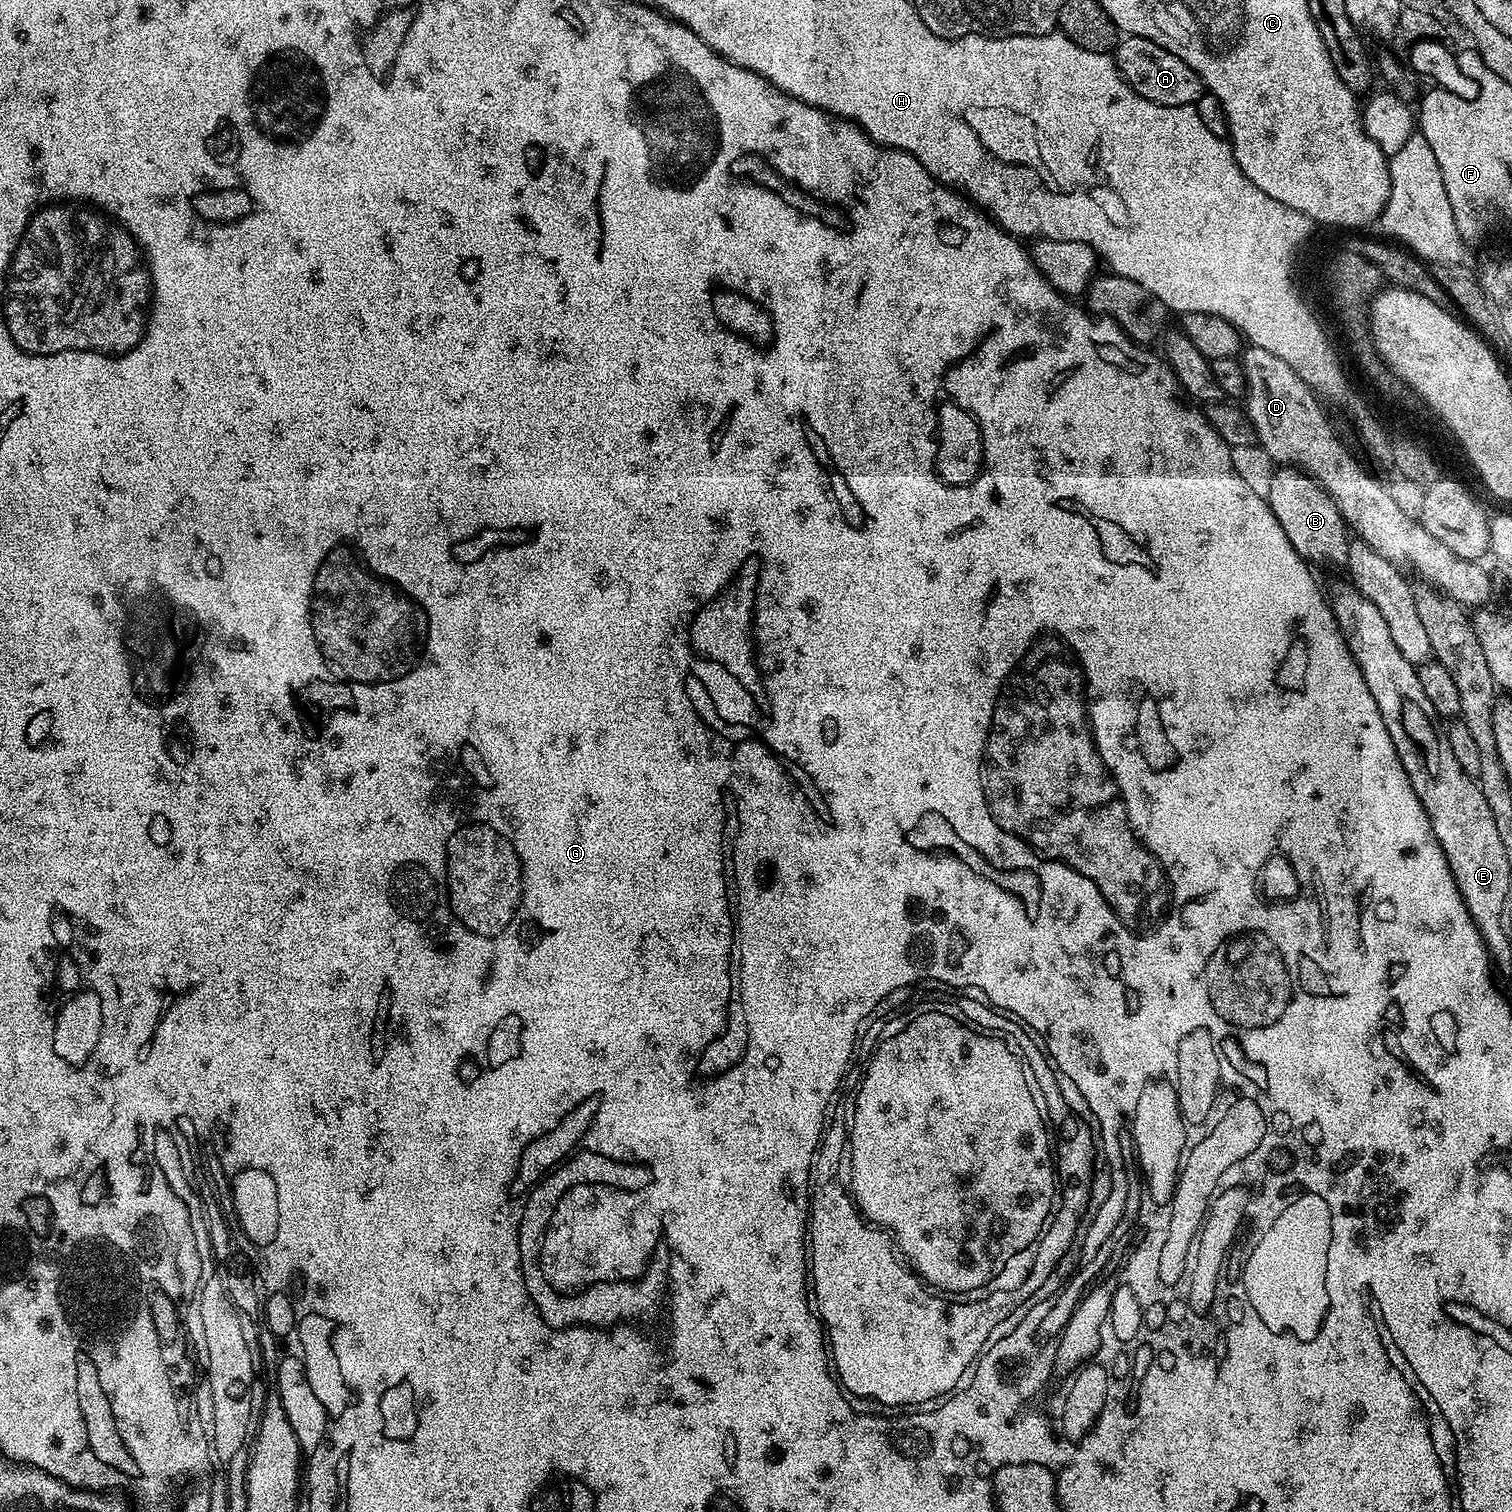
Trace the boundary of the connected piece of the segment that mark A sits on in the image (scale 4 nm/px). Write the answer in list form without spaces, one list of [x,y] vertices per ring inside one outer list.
[[[1125,35],[1114,49],[1114,59],[1118,70],[1124,75],[1124,81],[1150,102],[1181,108],[1187,104],[1195,105],[1205,95],[1204,84],[1186,61],[1158,46],[1158,42],[1150,42],[1150,38]]]

